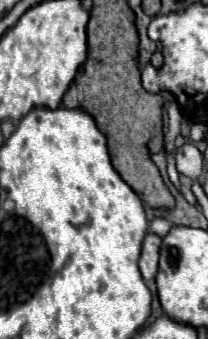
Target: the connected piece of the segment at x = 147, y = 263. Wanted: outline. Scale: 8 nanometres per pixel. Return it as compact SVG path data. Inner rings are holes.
M148 234L142 242L142 252L140 252L140 272L144 280L152 280L158 272L158 256L160 256L160 238L156 234Z

